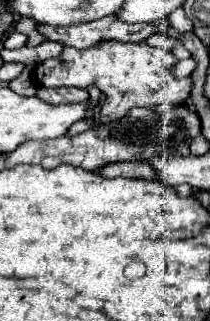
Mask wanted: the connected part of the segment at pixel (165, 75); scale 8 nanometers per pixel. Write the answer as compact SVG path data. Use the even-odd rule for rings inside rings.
M104 40L96 46L78 50L72 46L64 46L62 54L54 60L46 60L36 66L36 82L46 88L58 86L78 86L86 88L94 84L106 94L106 102L102 106L102 122L122 118L134 106L154 106L168 104L178 106L190 98L192 80L190 78L174 78L168 68L176 64L176 58L163 49L148 46L146 42L118 42Z

